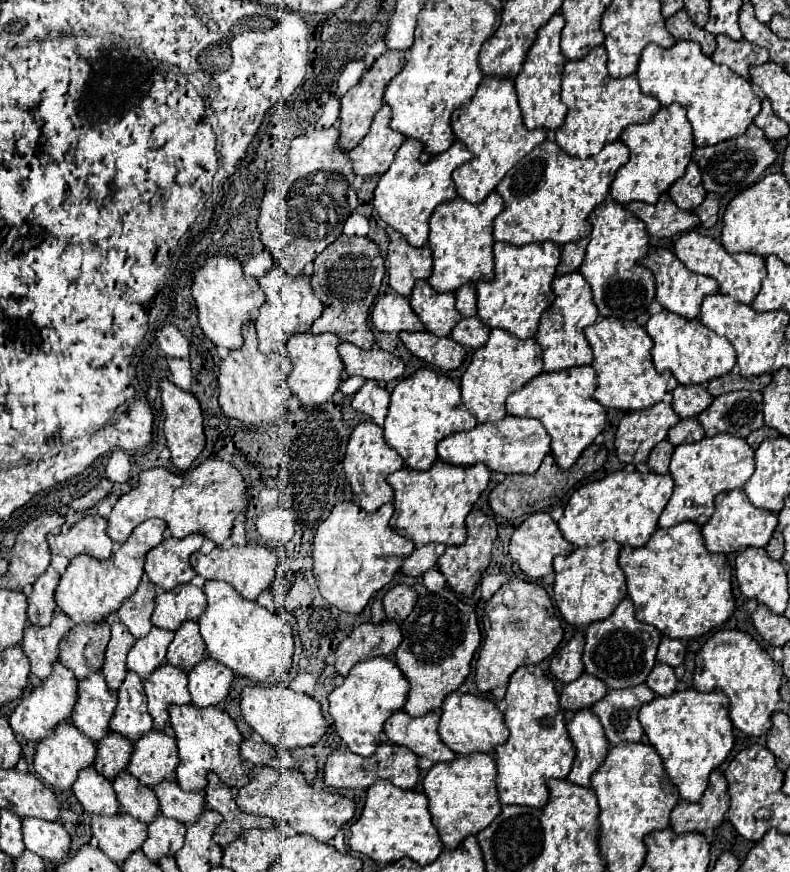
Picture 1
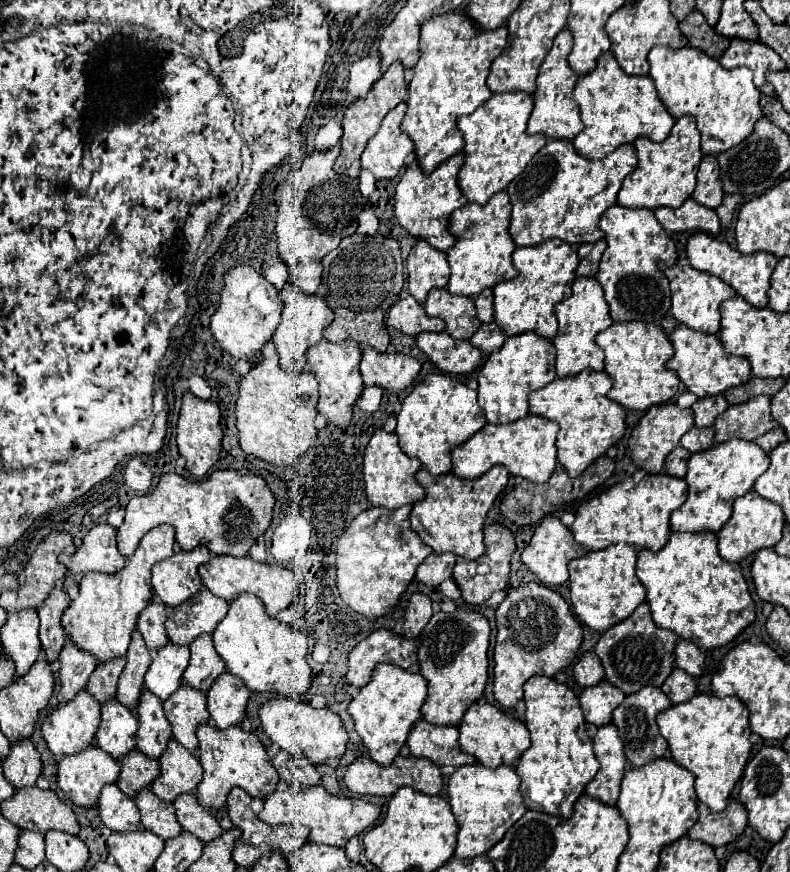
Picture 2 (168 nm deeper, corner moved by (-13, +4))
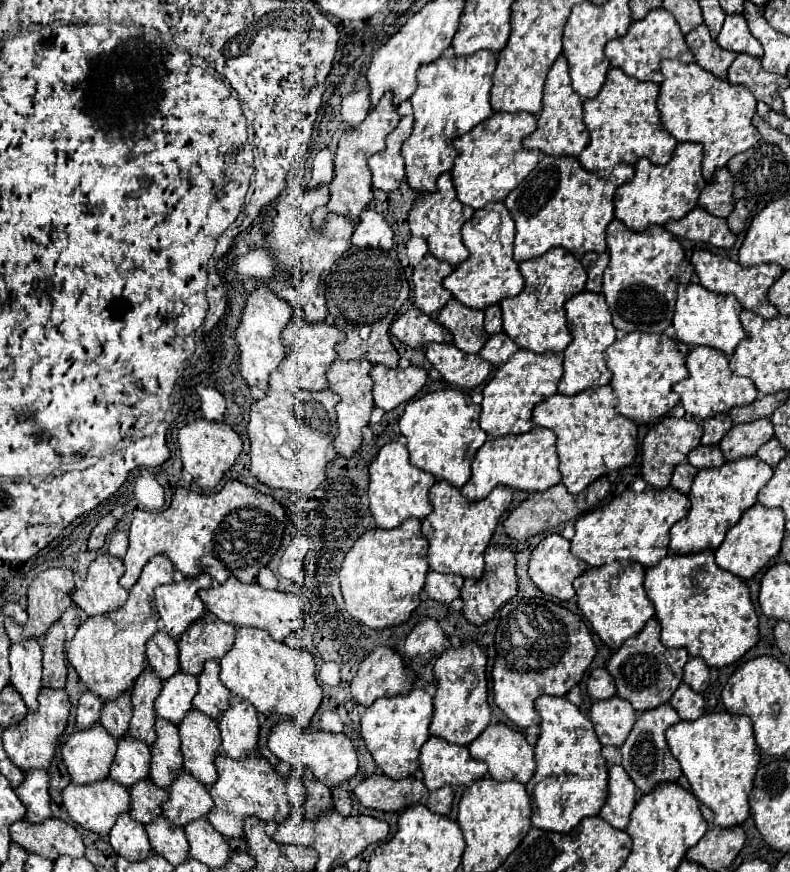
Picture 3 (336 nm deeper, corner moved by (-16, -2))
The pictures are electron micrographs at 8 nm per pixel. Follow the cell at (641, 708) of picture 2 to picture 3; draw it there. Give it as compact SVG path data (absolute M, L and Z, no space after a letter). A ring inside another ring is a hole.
M664 704L656 710L646 710L644 714L638 716L636 726L632 728L630 736L626 738L624 746L620 748L622 752L622 768L626 770L626 774L632 778L632 782L636 784L636 788L640 790L640 794L650 794L658 784L666 784L666 782L678 782L680 778L680 764L676 762L676 758L670 754L668 746L666 746L666 738L664 732L674 726L676 722L680 722L676 710L672 710L670 704Z

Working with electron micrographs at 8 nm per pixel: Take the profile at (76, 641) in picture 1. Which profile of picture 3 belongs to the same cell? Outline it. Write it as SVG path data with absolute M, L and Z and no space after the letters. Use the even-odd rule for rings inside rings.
M124 694L120 702L106 702L102 710L102 726L116 738L124 738L128 734L132 718L132 704L130 704L130 694Z

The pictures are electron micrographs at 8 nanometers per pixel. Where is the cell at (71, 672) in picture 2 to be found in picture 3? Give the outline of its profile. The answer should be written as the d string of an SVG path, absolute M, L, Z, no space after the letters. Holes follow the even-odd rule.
M86 690L78 702L78 712L76 712L76 726L80 730L88 730L96 724L100 724L100 710L102 710L102 700L96 698L90 690Z

